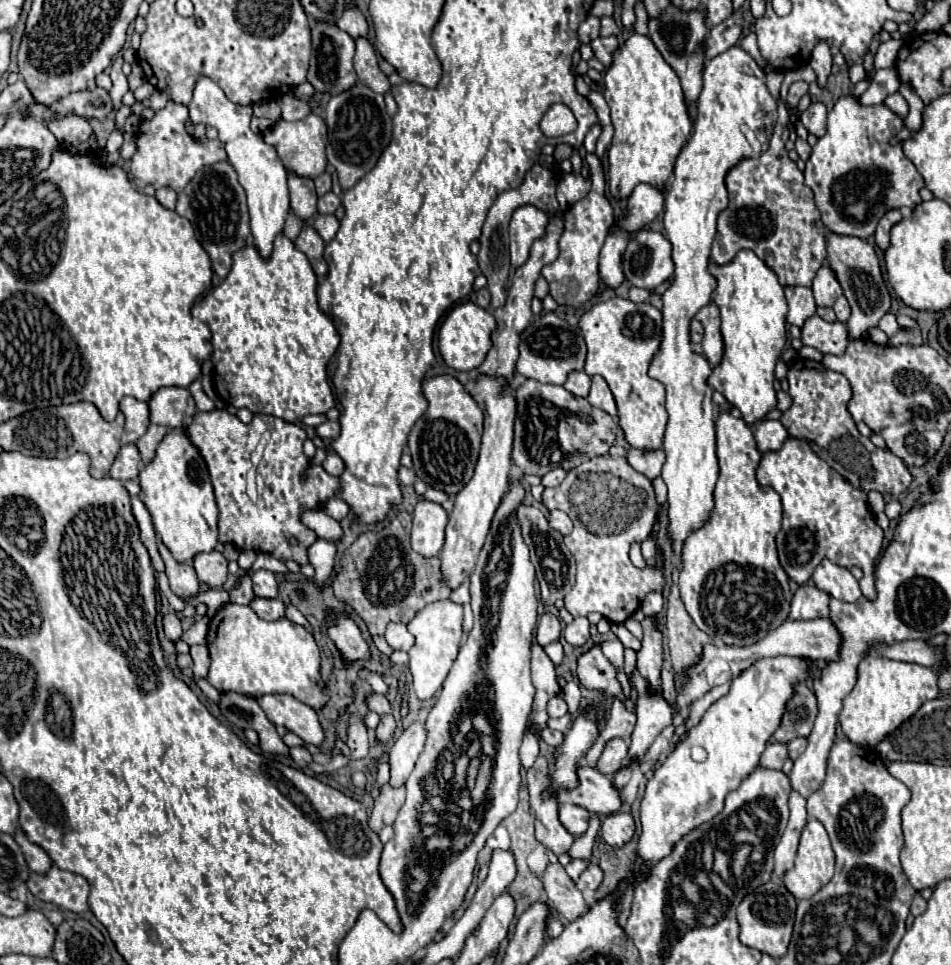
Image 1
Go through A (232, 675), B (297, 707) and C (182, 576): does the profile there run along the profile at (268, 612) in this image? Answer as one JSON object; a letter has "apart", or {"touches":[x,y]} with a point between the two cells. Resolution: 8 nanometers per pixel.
{"A":{"touches":[263,618]},"B":"apart","C":"apart"}

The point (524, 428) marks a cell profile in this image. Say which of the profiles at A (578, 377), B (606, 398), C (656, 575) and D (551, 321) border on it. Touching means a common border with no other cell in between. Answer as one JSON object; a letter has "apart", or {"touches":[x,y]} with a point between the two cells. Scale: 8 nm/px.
{"A":{"touches":[572,392]},"B":{"touches":[600,408]},"C":{"touches":[591,458]},"D":{"touches":[542,382]}}

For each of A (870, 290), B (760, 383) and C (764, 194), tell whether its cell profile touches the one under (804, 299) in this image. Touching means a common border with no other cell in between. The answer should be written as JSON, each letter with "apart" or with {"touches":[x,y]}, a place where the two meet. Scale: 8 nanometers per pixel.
{"A":"apart","B":{"touches":[787,306]},"C":{"touches":[798,285]}}

